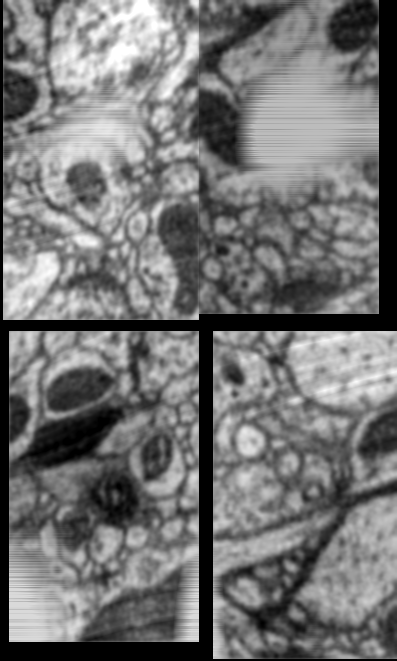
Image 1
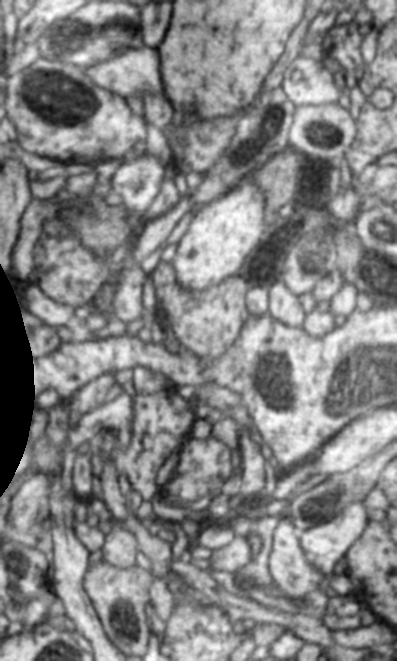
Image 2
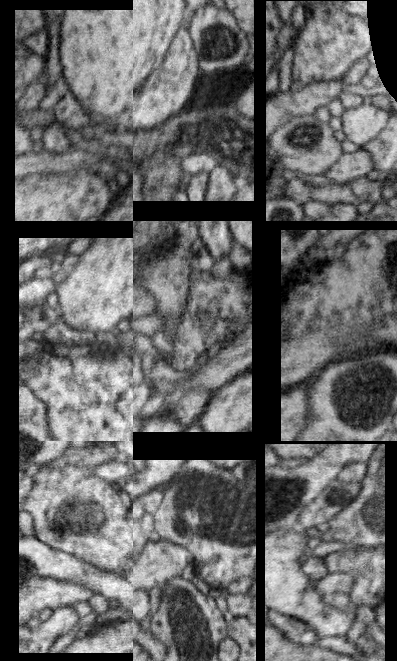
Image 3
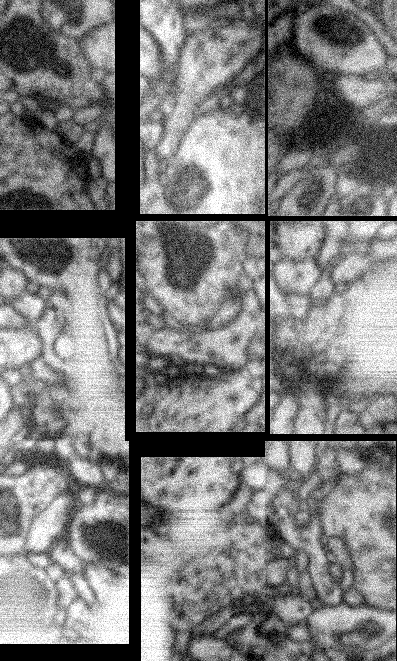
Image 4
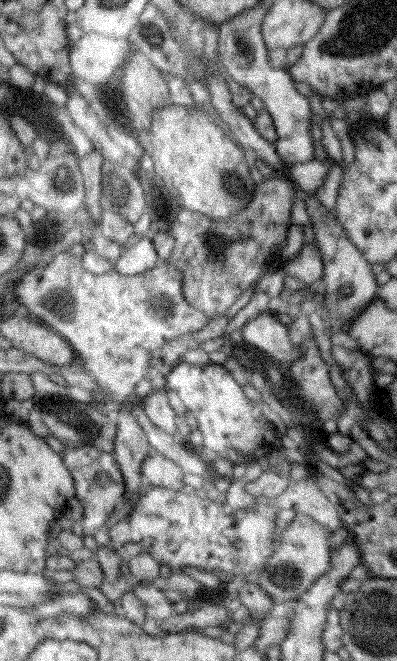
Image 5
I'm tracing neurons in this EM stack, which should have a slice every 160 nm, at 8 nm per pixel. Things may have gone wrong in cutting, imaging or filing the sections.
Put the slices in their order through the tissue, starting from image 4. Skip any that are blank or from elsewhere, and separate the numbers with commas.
4, 5, 2, 1, 3

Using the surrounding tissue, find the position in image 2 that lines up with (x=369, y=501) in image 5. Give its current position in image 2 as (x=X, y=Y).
(x=60, y=544)

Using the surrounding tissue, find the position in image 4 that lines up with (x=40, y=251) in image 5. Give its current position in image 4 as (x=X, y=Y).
(x=389, y=267)

